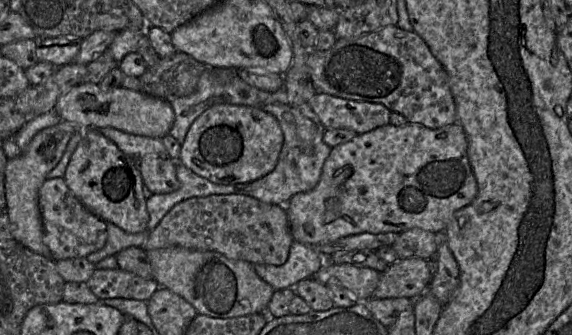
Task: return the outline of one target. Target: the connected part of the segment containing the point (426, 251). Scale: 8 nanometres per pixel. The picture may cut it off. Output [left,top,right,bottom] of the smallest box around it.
[391,228,439,259]

